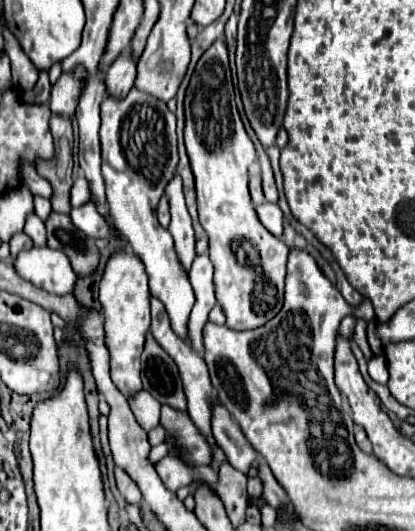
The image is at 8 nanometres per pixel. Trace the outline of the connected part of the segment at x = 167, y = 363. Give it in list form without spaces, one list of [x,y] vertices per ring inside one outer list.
[[[147,334],[145,340],[141,366],[143,366],[141,370],[143,390],[147,390],[161,404],[171,402],[171,406],[175,406],[177,410],[187,408],[177,366],[171,360],[171,356],[155,342],[151,334]]]

